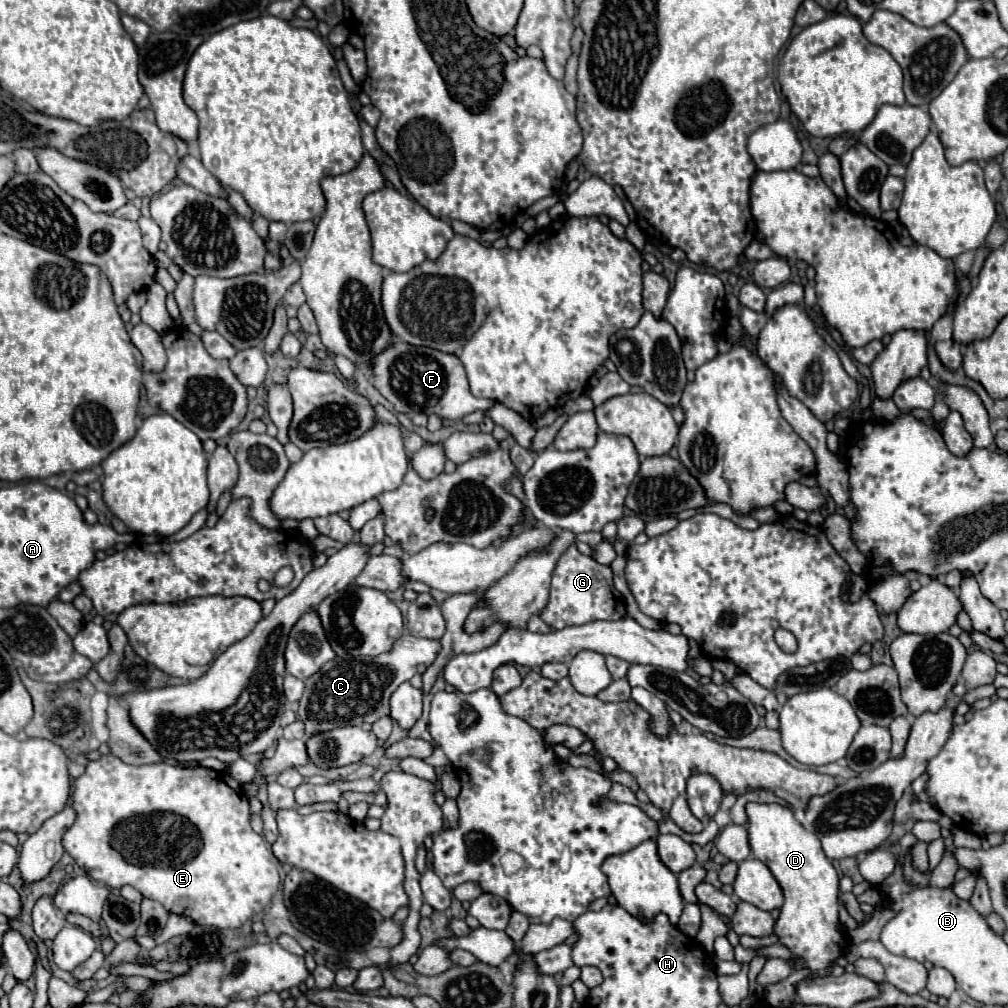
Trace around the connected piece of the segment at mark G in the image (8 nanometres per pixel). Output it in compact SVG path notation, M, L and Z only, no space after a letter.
M571 546L571 550L567 550L557 562L549 602L539 612L539 618L553 630L561 630L571 624L589 624L595 620L619 620L625 616L625 606L613 590L611 568L595 562L591 556L583 556L575 546Z

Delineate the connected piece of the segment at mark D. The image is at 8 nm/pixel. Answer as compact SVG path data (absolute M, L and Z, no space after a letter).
M747 804L747 832L751 854L765 862L783 888L785 904L781 916L775 924L775 934L783 946L793 950L799 958L791 960L795 968L803 964L809 966L819 978L819 974L829 974L831 962L845 950L845 936L839 928L839 876L833 864L821 850L821 842L815 834L807 832L791 808L781 804Z

